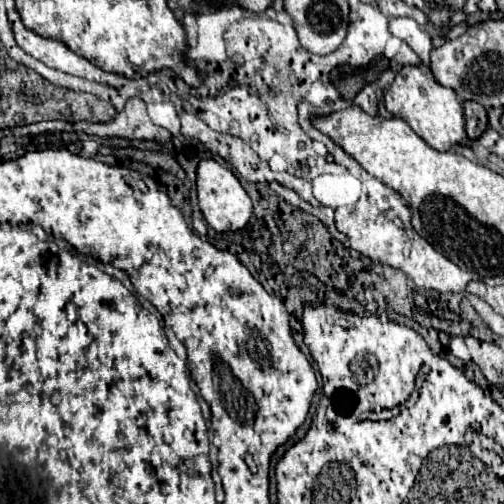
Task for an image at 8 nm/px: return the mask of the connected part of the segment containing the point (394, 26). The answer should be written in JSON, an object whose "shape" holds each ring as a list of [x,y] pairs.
{"shape":[[[391,18],[389,30],[393,36],[405,40],[421,58],[425,70],[429,70],[429,54],[433,50],[433,42],[431,42],[431,34],[427,32],[427,28],[417,24],[413,18]]]}

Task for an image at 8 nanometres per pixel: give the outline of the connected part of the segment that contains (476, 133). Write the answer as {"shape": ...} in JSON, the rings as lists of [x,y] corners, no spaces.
{"shape":[[[465,102],[463,106],[465,106],[465,120],[467,120],[467,136],[471,142],[475,142],[489,128],[487,112],[477,102]]]}

